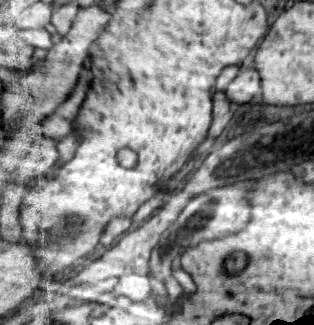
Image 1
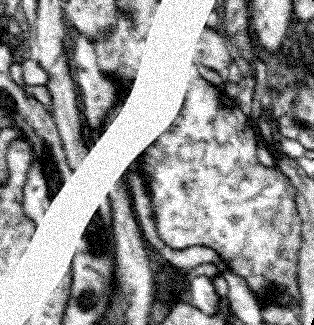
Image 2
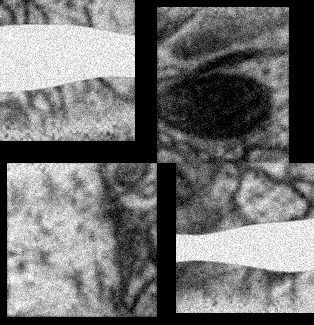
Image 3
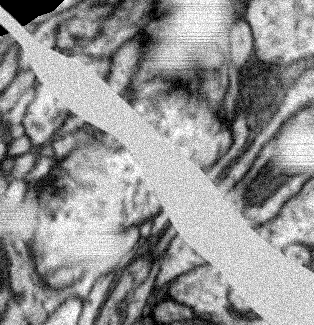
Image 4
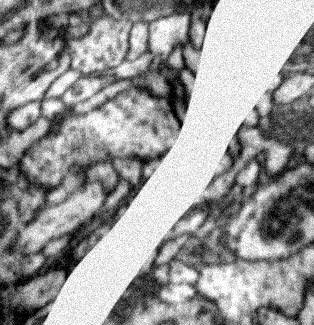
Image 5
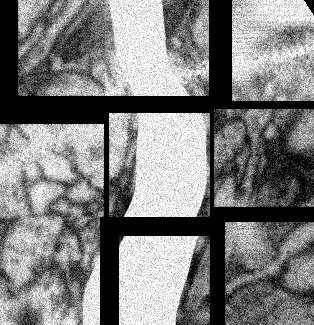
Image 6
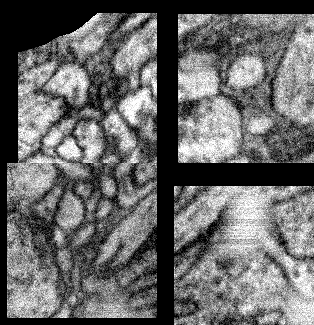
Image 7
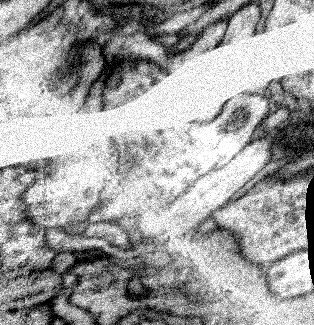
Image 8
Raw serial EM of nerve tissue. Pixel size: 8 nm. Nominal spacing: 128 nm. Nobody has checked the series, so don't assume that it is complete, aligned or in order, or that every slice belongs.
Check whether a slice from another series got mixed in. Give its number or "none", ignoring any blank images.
3

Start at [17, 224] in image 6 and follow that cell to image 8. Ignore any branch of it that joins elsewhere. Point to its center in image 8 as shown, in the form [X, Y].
[67, 199]

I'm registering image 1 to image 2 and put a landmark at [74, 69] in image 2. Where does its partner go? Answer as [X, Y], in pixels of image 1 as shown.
[98, 243]

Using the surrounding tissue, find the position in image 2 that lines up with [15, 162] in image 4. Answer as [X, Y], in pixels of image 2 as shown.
[274, 128]

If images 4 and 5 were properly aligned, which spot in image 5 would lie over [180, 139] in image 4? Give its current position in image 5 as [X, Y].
[143, 115]

